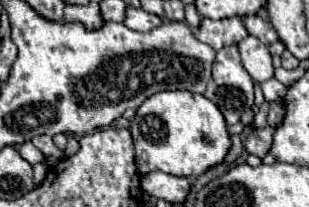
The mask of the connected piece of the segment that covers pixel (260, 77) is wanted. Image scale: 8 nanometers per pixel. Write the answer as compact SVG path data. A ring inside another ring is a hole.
M254 36L244 38L242 42L238 42L238 50L244 68L254 82L266 82L274 76L274 66L272 66L272 56L268 52L268 46L262 44L258 38Z

